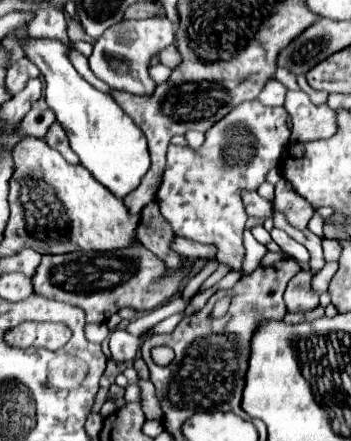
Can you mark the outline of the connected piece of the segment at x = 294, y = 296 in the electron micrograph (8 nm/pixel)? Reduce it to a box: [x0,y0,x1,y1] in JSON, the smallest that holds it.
[284,271,318,313]

